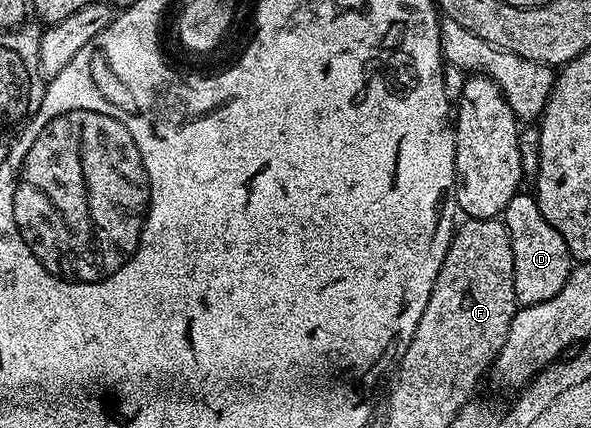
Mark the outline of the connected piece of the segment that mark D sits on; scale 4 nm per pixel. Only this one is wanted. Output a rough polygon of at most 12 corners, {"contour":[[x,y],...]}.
{"contour":[[518,192],[503,221],[515,296],[543,304],[575,263],[532,193]]}

